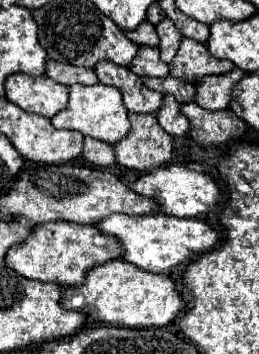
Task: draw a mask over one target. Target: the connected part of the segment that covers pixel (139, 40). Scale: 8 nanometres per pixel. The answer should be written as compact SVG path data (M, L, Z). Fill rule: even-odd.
M143 21L137 29L127 31L125 35L127 35L131 41L135 41L137 45L159 47L159 37L157 37L157 31L155 31L155 27L153 27L149 21Z

